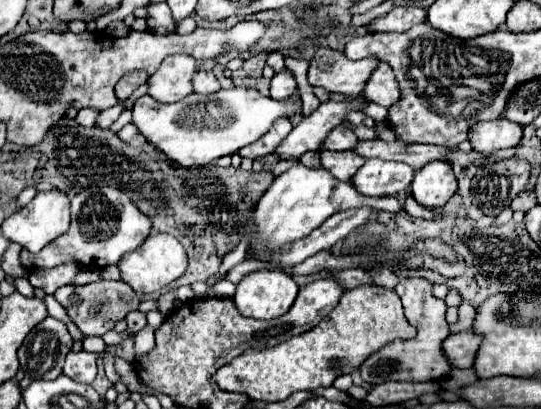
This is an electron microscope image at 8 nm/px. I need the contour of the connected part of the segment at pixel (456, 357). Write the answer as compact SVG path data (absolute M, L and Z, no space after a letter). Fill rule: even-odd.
M463 331L457 335L449 335L441 347L443 347L443 353L447 355L447 359L451 361L451 367L469 369L469 367L473 367L479 343L481 343L479 335L475 335L473 331Z

